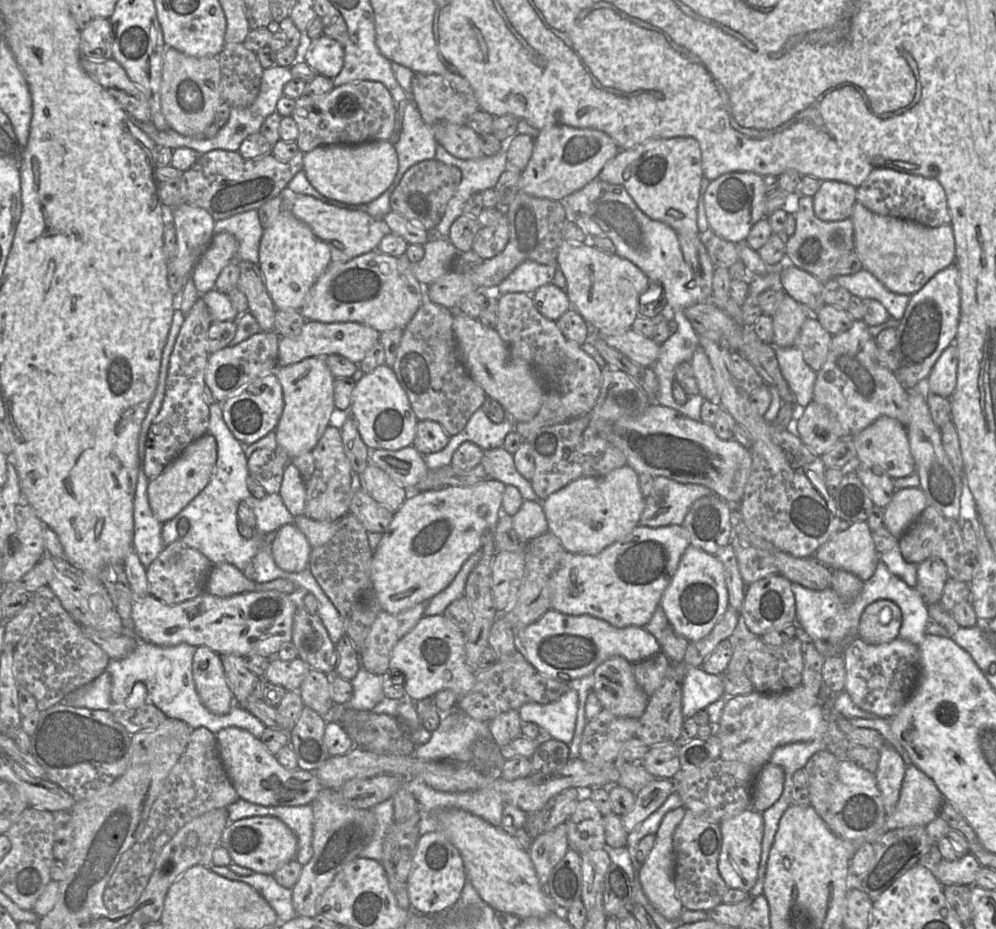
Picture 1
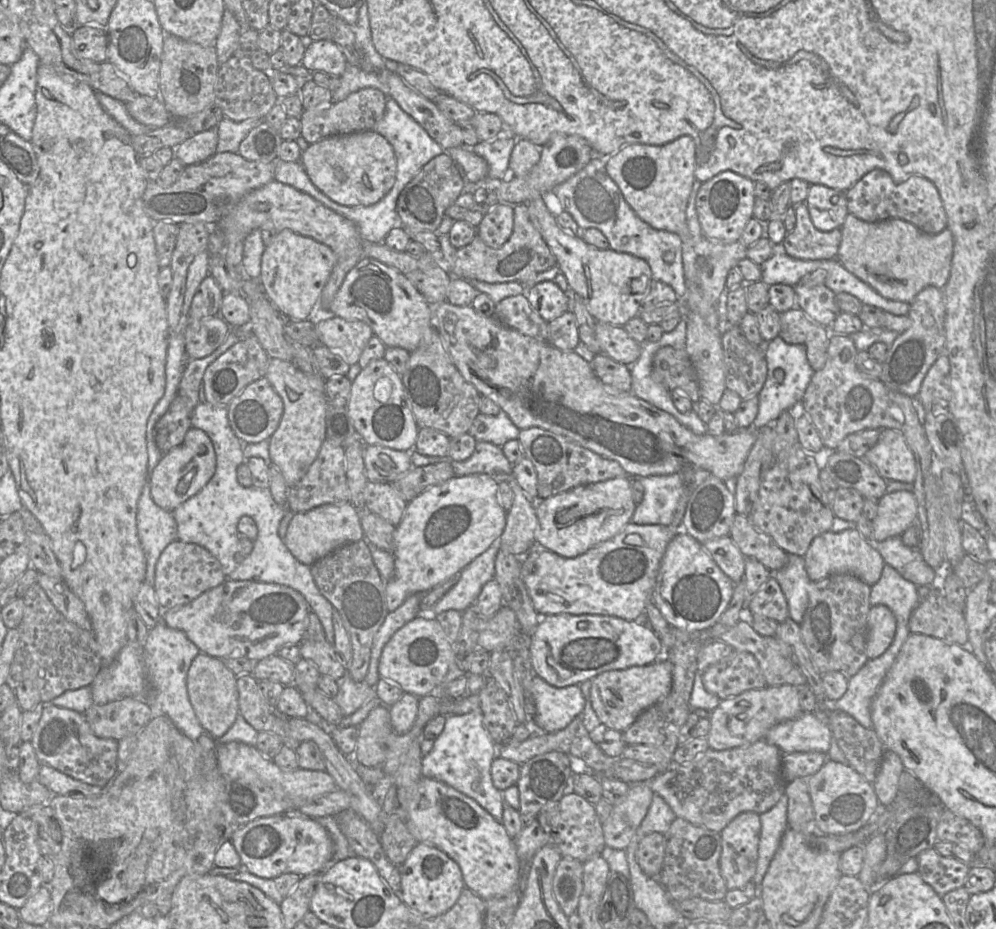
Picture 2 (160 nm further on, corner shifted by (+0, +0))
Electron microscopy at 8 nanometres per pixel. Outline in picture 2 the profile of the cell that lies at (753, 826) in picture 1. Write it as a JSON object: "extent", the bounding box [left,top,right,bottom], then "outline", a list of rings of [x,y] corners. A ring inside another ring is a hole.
{"extent":[720,812,760,890],"outline":[[[743,812],[720,832],[720,870],[728,890],[742,888],[753,880],[760,831],[760,816],[755,812]]]}

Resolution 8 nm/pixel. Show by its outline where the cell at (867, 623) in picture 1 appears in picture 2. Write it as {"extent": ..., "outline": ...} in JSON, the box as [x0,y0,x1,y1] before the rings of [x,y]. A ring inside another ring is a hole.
{"extent":[866,605,896,659],"outline":[[[876,605],[870,608],[866,642],[868,659],[880,657],[888,649],[894,639],[896,626],[896,618],[887,606]]]}

